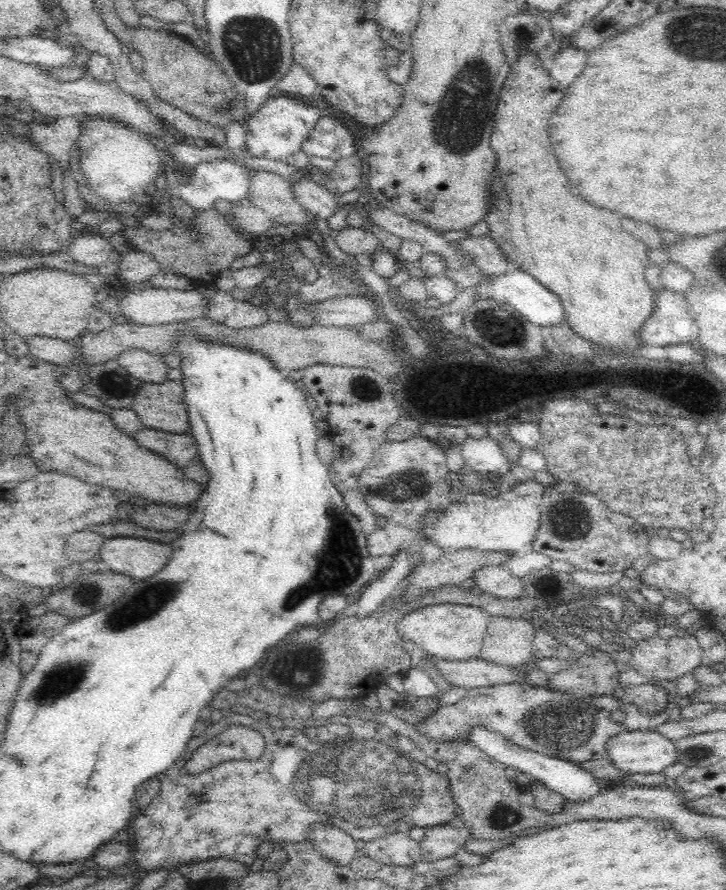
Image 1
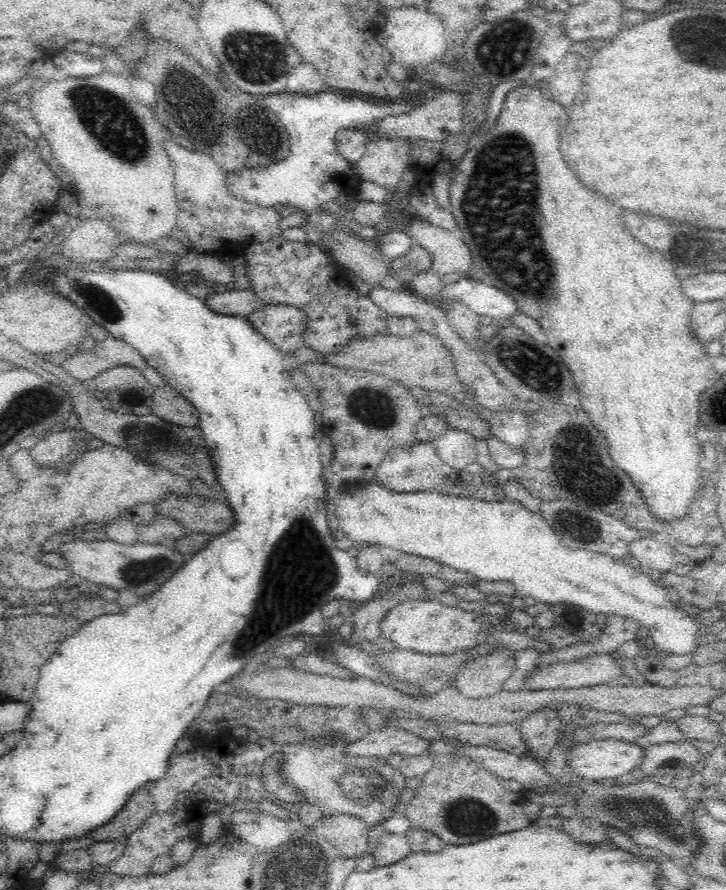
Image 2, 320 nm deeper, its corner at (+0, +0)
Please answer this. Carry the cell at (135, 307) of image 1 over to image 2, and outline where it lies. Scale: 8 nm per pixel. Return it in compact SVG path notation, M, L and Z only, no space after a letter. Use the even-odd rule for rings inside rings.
M252 289L232 291L220 290L209 296L205 301L212 310L220 314L240 315L247 317L249 314L266 306L265 302L256 296Z

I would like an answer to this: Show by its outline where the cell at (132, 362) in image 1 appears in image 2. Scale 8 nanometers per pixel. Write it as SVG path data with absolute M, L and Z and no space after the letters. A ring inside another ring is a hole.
M115 366L97 374L92 380L94 390L108 394L125 389L135 392L147 391L147 382L142 373L132 366Z

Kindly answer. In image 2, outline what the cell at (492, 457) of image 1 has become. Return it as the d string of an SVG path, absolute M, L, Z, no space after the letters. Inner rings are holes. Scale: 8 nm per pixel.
M448 430L440 438L431 441L442 462L456 472L465 472L465 468L476 462L477 437L462 430Z

